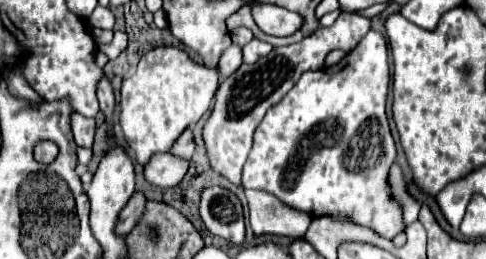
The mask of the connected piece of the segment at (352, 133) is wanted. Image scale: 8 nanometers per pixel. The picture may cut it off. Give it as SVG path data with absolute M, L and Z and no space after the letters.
M371 30L339 64L317 72L305 72L285 98L267 110L263 122L257 126L253 148L243 166L243 188L265 190L283 204L311 214L311 218L329 216L349 220L393 240L405 230L405 224L401 204L393 196L387 180L389 168L397 156L397 146L385 114L389 80L389 44L385 34L375 30Z

